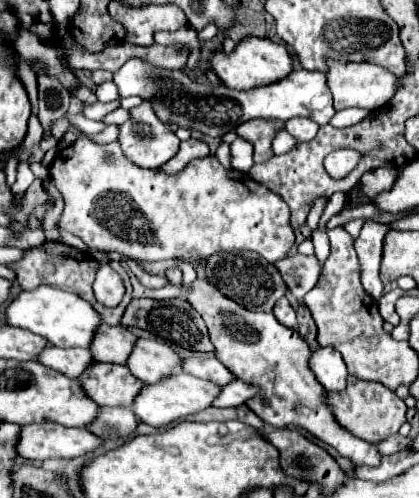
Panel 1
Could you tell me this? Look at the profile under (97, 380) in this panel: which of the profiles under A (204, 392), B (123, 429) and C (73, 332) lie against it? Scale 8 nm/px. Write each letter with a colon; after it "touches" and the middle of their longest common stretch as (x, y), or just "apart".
A: touches (136, 396)
B: touches (115, 406)
C: apart

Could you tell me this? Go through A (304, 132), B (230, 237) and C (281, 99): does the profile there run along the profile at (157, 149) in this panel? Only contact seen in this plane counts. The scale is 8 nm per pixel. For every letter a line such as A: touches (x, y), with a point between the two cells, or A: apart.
A: apart
B: touches (130, 160)
C: touches (155, 110)

